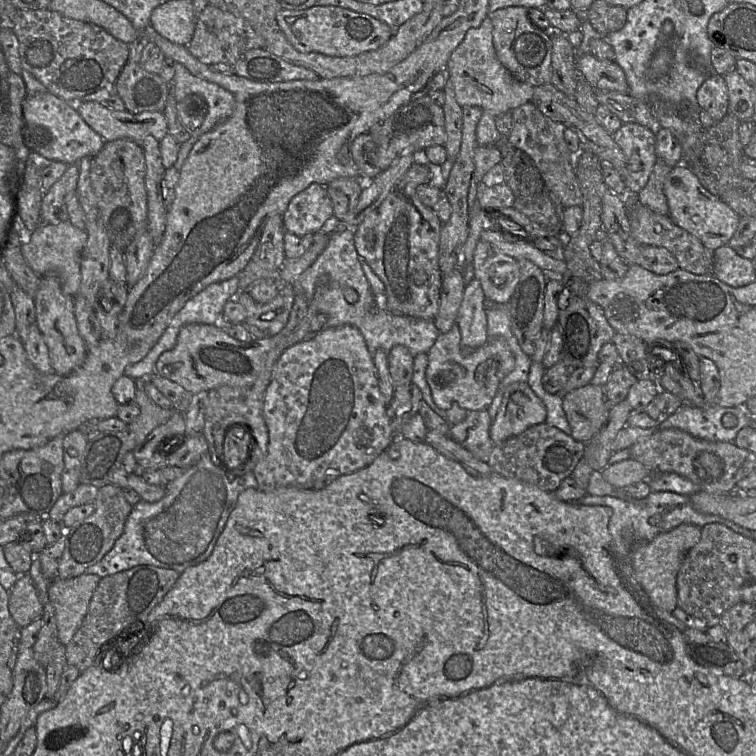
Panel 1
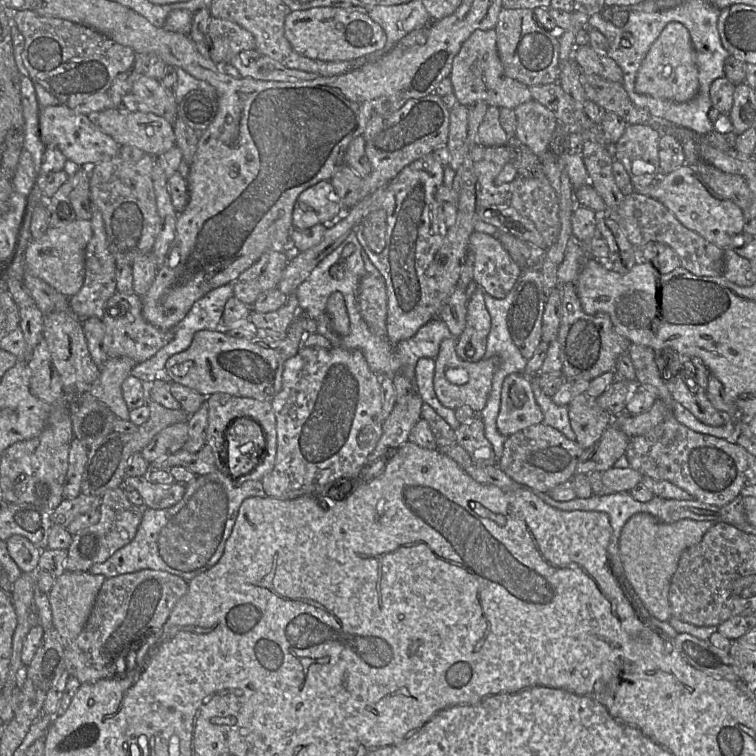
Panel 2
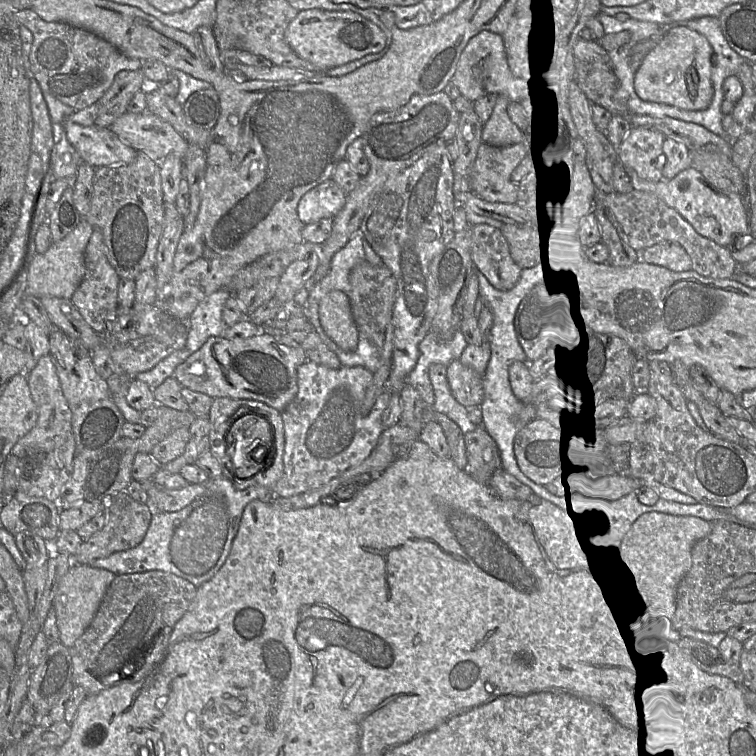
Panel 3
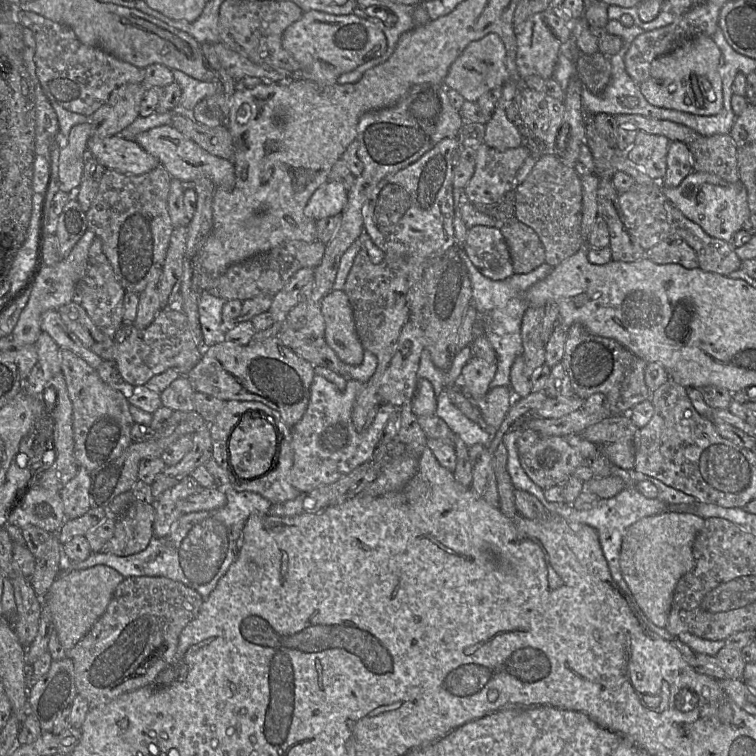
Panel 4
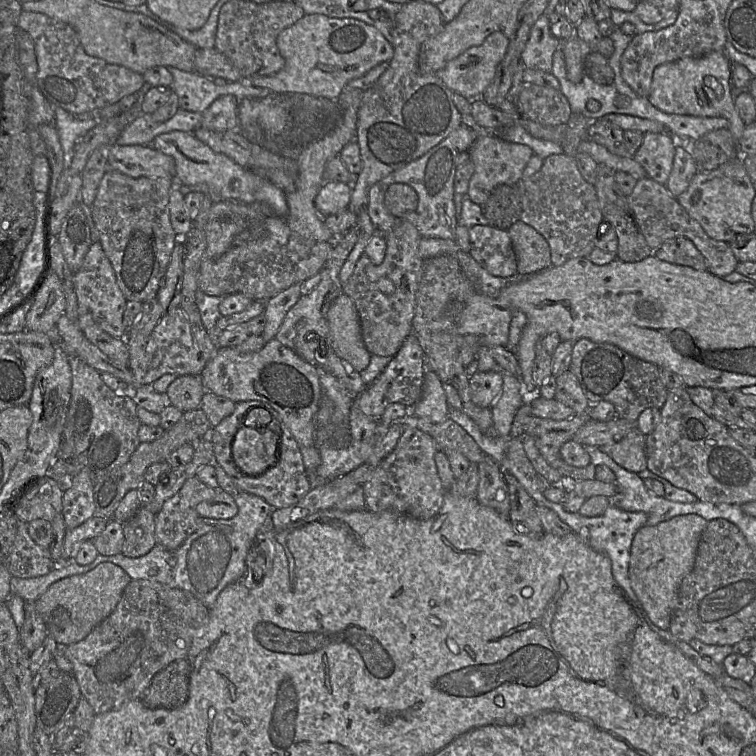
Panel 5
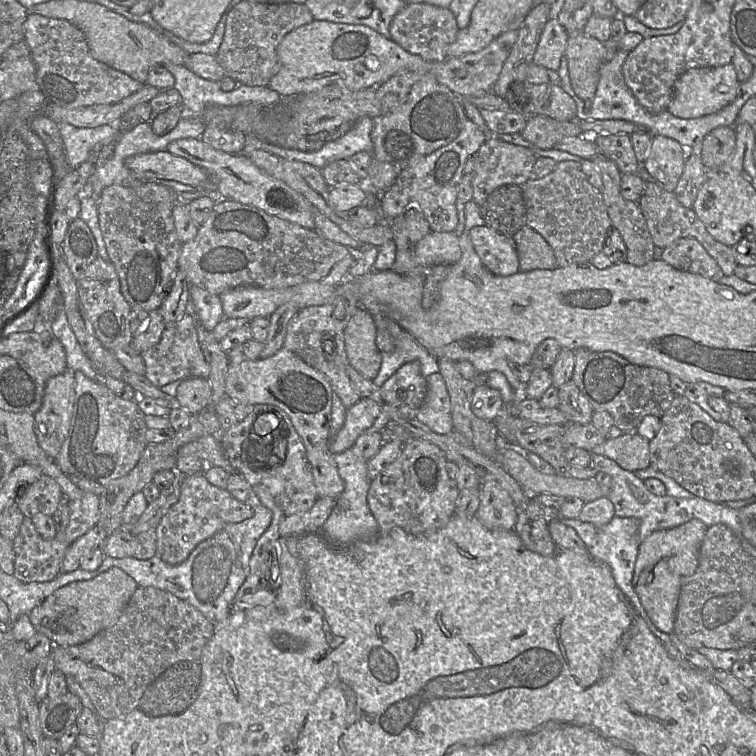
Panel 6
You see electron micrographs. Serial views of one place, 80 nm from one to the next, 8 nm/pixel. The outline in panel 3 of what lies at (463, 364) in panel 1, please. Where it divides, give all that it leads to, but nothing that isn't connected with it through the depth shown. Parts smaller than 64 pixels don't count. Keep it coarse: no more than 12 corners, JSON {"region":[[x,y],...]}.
{"region":[[457,359],[446,366],[452,396],[468,410],[484,399],[483,376]]}

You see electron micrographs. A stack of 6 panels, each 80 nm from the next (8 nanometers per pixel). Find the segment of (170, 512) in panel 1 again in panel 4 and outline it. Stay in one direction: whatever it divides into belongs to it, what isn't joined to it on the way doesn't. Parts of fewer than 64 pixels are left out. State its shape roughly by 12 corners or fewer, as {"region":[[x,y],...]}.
{"region":[[222,490],[224,507],[190,512],[130,556],[92,552],[61,573],[106,565],[166,577],[206,599],[236,560],[251,514],[271,502]]}

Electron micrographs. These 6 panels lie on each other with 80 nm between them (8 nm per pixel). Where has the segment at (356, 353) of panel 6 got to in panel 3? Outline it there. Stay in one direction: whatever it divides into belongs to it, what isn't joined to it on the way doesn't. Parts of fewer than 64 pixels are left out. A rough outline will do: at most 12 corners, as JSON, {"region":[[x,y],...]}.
{"region":[[328,292],[318,315],[325,335],[345,351],[359,333],[346,294]]}

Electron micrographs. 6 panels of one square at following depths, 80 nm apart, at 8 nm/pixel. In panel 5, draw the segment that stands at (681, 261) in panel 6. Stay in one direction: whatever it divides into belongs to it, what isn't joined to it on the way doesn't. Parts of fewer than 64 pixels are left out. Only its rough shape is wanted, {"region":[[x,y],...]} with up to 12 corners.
{"region":[[684,237],[652,253],[659,260],[707,270],[703,255]]}

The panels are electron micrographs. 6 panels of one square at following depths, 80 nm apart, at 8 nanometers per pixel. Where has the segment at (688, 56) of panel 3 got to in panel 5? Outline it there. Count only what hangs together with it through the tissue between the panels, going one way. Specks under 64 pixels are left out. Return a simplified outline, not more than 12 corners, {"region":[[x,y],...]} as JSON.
{"region":[[723,51],[655,68],[648,100],[669,114],[723,116],[737,143]]}

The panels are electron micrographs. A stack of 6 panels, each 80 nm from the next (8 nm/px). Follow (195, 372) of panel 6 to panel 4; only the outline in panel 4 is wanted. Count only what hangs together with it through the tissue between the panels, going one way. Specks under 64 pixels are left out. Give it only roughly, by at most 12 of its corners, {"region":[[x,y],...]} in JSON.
{"region":[[160,309],[145,329],[123,323],[115,367],[134,387],[201,360],[182,309]]}

